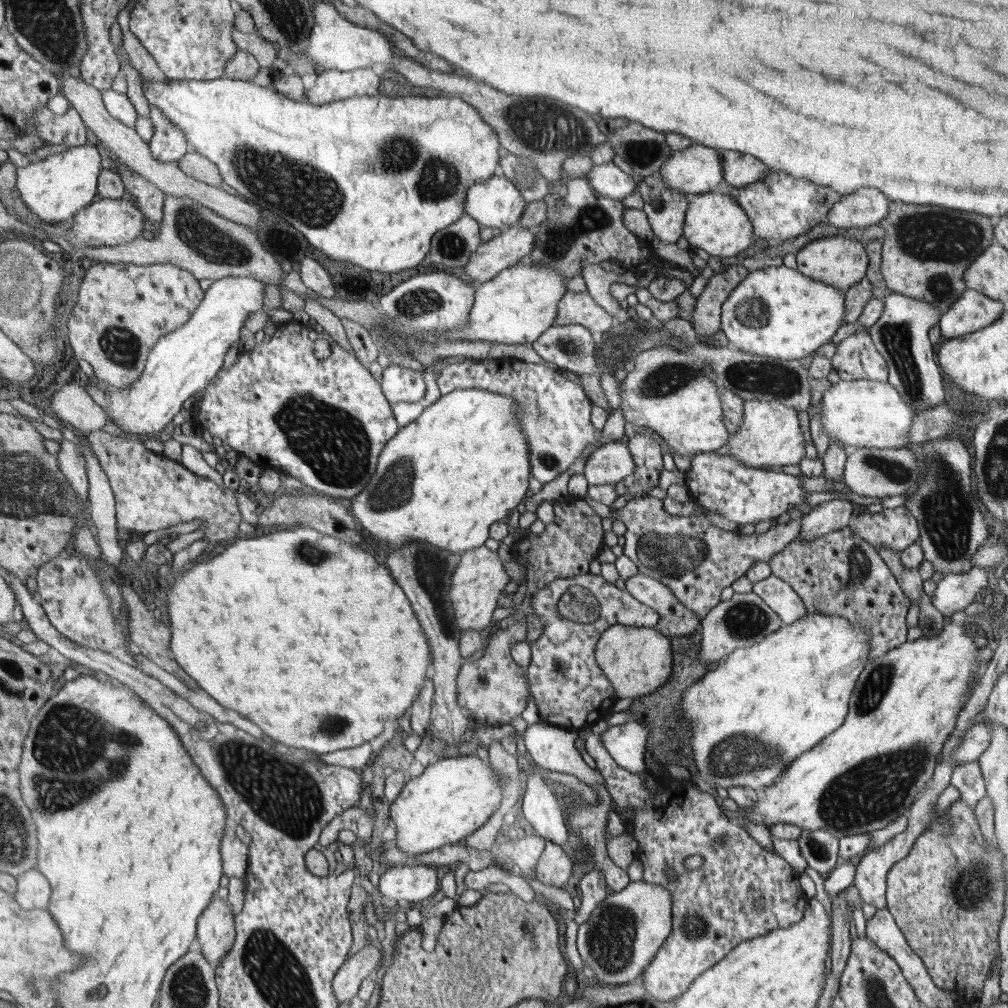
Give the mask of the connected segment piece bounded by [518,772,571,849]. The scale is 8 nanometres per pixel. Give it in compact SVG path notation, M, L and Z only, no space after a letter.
M536 772L527 776L525 793L518 806L521 824L534 829L534 833L547 841L570 848L568 830L562 817L558 798Z

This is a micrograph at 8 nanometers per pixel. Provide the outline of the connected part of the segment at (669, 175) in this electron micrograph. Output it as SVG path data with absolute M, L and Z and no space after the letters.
M692 144L684 150L672 151L666 164L660 167L660 176L668 188L674 188L684 194L704 194L721 189L725 186L725 161L722 152L716 148Z

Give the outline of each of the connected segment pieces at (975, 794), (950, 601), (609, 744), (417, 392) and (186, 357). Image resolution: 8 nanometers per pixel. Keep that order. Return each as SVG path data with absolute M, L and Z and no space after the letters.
M978 760L954 766L950 775L950 785L957 788L961 799L970 808L975 808L977 803L986 796L986 782Z
M973 566L968 572L946 574L938 582L931 603L943 616L969 610L969 605L979 599L978 593L988 585L988 574L996 568L982 570Z
M631 719L625 724L620 724L620 726L609 726L608 730L600 733L600 736L602 736L606 749L612 754L617 764L621 765L622 768L629 769L630 772L641 773L642 776L647 776L647 785L649 785L648 769L646 768L644 757L649 736L648 728Z
M392 363L383 370L381 388L390 400L390 404L414 403L426 395L426 384L422 374Z
M238 276L214 281L205 291L200 306L194 310L189 322L158 339L138 382L124 388L102 385L108 402L102 408L110 421L126 432L126 439L134 434L146 436L148 433L160 432L180 412L184 400L217 378L230 344L234 344L240 336L244 318L250 312L265 308L265 285L262 280Z

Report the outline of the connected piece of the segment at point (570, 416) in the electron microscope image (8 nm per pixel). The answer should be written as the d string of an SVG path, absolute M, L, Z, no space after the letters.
M512 358L467 359L444 366L437 380L442 395L481 387L518 402L518 424L529 437L529 456L534 478L544 485L568 470L588 444L600 441L601 431L590 428L590 400L578 383L546 365Z

